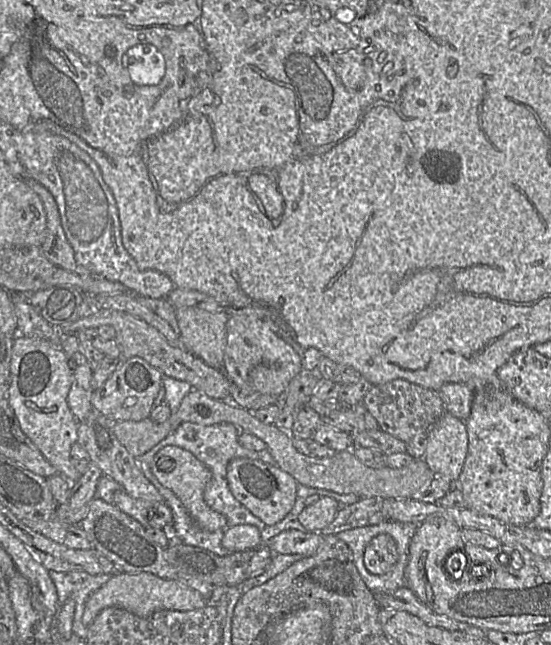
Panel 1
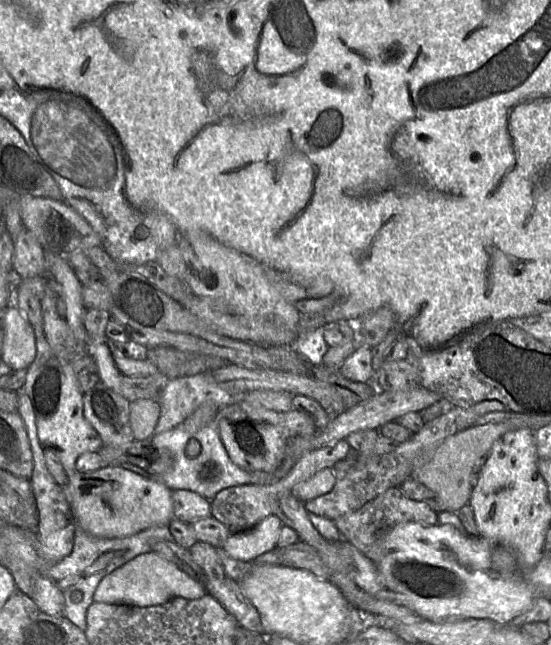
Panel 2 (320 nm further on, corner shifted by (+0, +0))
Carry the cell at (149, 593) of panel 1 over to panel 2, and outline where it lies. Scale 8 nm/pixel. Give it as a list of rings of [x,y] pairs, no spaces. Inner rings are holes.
[[[148,552],[138,555],[106,575],[95,591],[94,601],[145,607],[162,604],[177,597],[199,599],[206,594],[207,591],[199,579],[189,576],[176,564],[157,553]]]

